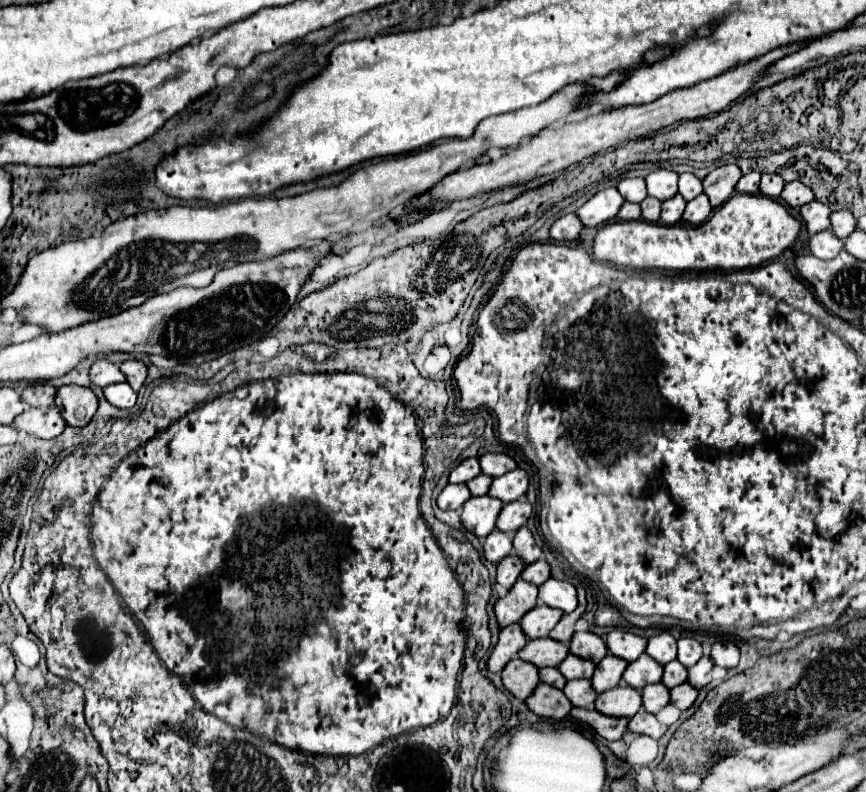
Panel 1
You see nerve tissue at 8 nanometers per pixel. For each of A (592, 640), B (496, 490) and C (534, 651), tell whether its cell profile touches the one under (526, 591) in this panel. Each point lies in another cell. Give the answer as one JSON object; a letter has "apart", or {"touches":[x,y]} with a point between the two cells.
{"A":"apart","B":"apart","C":"apart"}

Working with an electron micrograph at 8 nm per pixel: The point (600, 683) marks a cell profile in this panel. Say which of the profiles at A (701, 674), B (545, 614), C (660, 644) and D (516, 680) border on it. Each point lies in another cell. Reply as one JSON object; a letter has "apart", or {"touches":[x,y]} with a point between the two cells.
{"A":"apart","B":"apart","C":"apart","D":"apart"}

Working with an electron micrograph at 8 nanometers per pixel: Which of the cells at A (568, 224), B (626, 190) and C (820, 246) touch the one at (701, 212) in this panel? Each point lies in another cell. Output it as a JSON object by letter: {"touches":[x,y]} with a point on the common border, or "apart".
{"A":"apart","B":"apart","C":"apart"}

